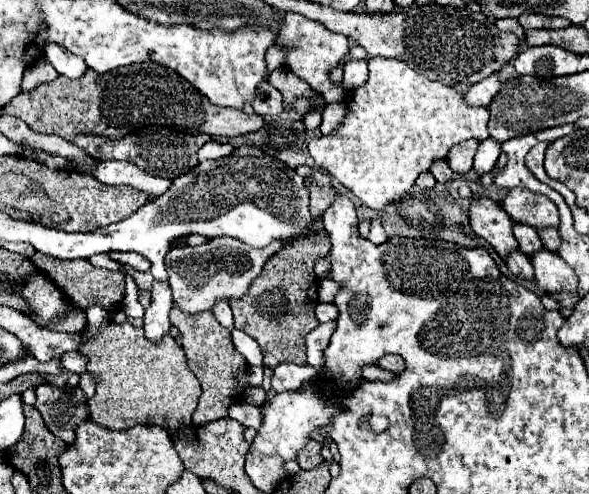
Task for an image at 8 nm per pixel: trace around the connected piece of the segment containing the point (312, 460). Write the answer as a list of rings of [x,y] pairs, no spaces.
[[[309,440],[309,446],[299,454],[297,462],[303,470],[313,470],[317,468],[321,462],[323,462],[323,456],[321,456],[321,450],[323,450],[323,444],[317,442],[317,440]]]

